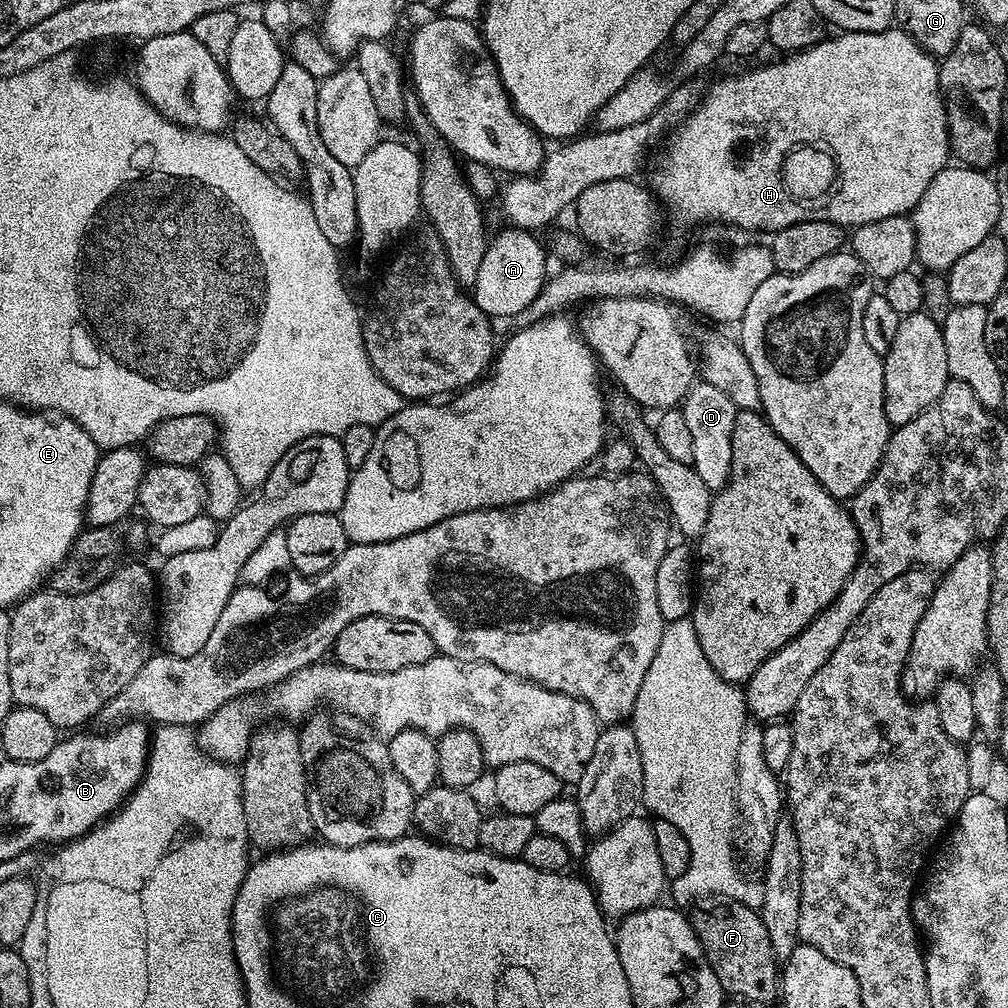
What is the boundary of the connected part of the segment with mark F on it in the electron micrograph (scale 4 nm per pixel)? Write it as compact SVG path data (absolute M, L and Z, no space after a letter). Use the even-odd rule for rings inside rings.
M744 902L732 906L729 912L720 912L715 916L712 912L700 912L691 917L692 928L700 939L708 965L718 974L718 982L724 987L729 997L741 996L752 1004L768 1004L772 999L777 999L780 987L781 973L778 971L778 961L770 946L770 934L766 934L766 926L762 922L759 911L755 907L747 908Z

